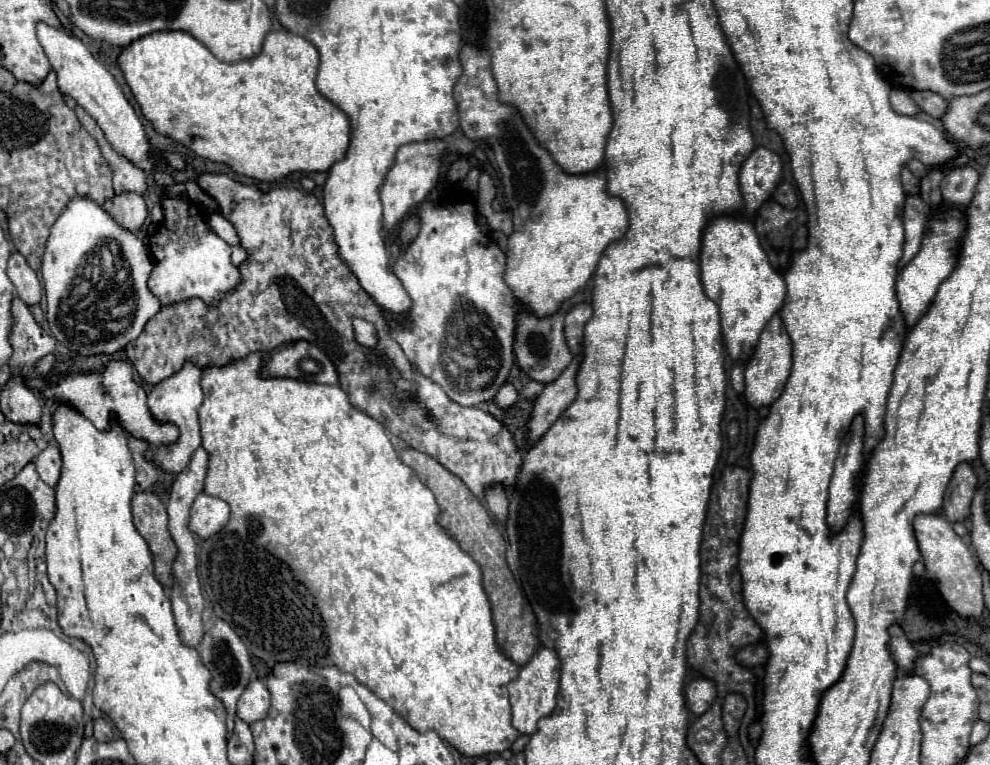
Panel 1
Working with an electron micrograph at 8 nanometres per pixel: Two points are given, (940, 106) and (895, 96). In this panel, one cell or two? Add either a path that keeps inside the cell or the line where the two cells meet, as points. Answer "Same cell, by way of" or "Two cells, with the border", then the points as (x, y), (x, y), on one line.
Two cells, with the border (910, 89), (910, 97), (916, 102), (916, 105), (918, 105), (920, 113)

